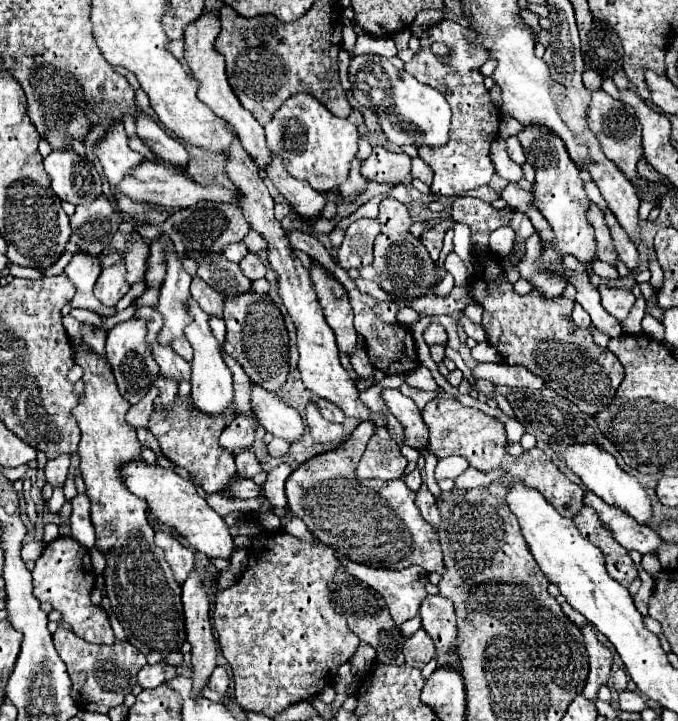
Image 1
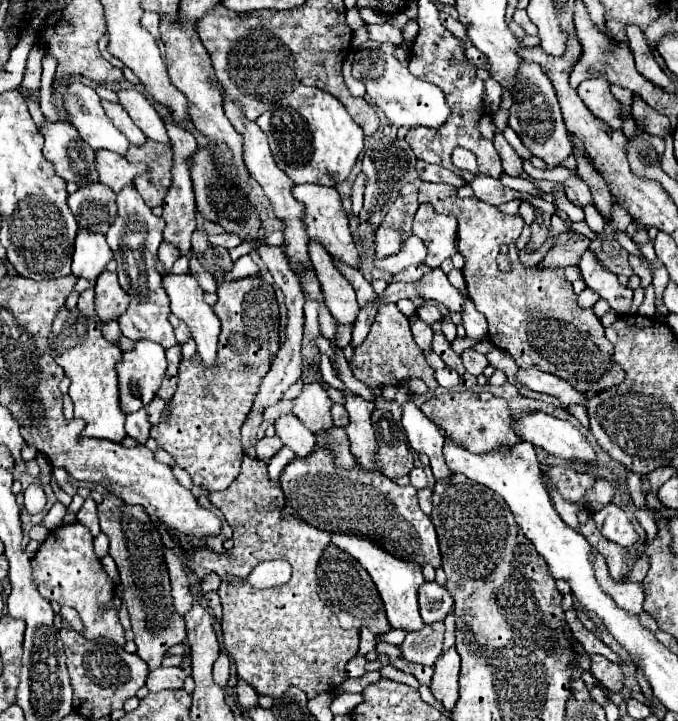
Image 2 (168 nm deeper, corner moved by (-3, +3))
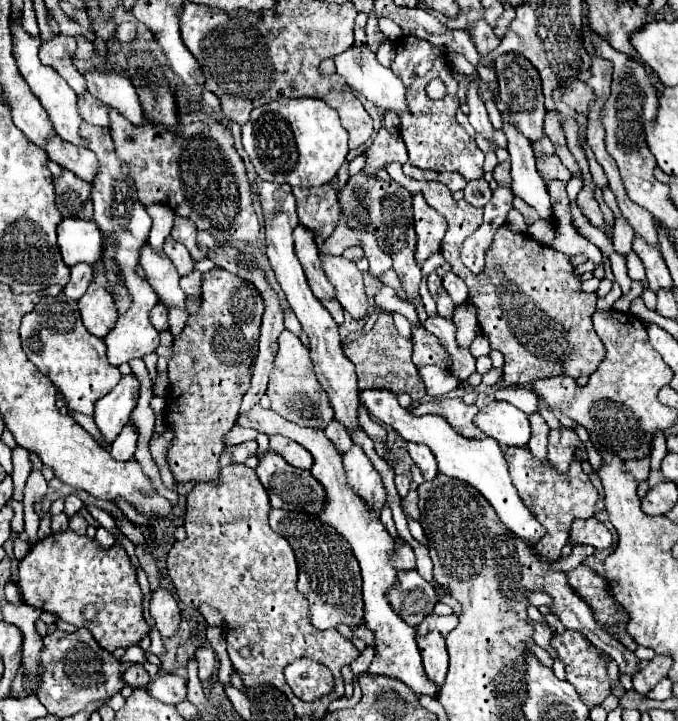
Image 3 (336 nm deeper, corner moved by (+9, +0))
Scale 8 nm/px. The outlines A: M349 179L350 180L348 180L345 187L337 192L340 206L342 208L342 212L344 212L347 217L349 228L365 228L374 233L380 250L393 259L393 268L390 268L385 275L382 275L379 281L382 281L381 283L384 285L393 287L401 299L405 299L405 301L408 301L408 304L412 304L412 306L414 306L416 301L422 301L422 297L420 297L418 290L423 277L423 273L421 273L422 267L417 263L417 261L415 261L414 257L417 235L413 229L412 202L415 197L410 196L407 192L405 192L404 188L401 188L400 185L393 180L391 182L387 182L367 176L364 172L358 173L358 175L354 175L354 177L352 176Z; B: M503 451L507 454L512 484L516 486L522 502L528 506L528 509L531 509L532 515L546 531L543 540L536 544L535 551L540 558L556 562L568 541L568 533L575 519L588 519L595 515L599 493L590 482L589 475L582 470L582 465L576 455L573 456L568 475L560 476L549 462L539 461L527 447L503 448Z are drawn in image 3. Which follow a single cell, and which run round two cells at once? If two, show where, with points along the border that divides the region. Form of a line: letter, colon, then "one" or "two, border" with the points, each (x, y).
A: two, border (393, 268), (392, 270), (400, 281), (400, 287), (404, 292), (405, 298)
B: one

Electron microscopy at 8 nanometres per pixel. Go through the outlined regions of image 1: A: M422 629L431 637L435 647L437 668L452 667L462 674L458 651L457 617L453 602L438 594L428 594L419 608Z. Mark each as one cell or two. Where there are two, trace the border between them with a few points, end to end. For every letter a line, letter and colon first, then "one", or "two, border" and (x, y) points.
A: one

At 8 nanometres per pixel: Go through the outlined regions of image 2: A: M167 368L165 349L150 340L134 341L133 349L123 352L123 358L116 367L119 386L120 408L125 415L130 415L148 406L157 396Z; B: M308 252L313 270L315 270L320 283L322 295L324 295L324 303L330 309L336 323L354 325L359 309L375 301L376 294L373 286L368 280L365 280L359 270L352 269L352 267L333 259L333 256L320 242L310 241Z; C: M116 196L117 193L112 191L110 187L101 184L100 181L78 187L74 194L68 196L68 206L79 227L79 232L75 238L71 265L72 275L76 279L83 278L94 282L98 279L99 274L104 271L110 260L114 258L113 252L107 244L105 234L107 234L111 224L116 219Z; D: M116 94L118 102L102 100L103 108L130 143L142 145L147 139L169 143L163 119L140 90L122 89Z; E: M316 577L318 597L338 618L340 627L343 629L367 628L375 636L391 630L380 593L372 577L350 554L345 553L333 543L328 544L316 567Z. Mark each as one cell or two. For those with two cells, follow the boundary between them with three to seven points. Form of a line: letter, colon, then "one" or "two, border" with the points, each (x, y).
A: one
B: two, border (333, 259), (333, 264), (351, 285), (356, 300), (361, 306)
C: two, border (79, 230), (86, 228), (89, 231), (104, 234)
D: two, border (118, 102), (131, 120), (147, 138)
E: one

